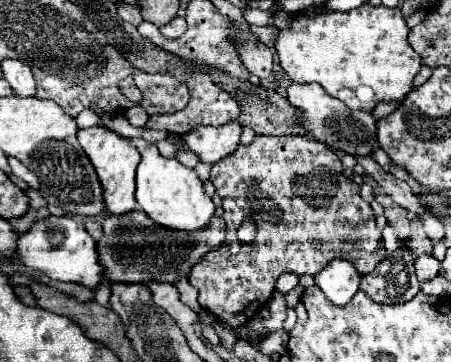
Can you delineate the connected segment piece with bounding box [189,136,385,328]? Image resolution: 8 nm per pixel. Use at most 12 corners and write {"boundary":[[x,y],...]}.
{"boundary":[[255,136],[211,168],[227,230],[259,246],[205,256],[189,282],[247,324],[283,272],[361,276],[383,236],[339,156]]}

